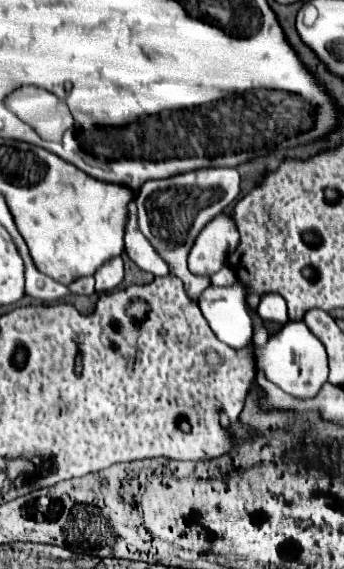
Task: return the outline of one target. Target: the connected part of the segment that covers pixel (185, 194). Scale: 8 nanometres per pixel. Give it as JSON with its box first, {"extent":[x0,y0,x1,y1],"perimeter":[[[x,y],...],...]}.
{"extent":[138,169,240,299],"perimeter":[[[198,169],[190,173],[180,173],[166,179],[146,181],[140,187],[138,195],[138,227],[156,253],[168,263],[170,273],[184,281],[186,291],[192,299],[198,299],[210,285],[210,276],[199,276],[190,273],[188,255],[190,249],[202,231],[202,227],[222,213],[232,201],[240,195],[240,175],[236,169]]]}

